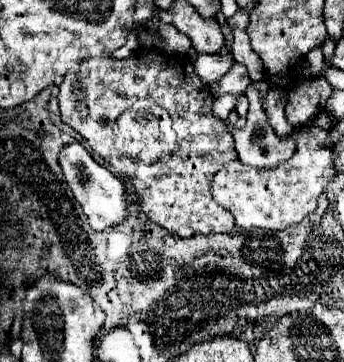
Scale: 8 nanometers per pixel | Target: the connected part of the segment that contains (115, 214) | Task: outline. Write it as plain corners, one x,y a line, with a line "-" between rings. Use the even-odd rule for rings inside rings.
72,142
70,146
66,146
60,154
60,166
64,170
68,186
74,192
74,198
82,206
84,214
88,216
90,226
96,232
102,232
110,226
118,226
128,218
128,204
130,202
128,202
128,192
126,192
124,180
118,174
110,172
108,168
100,166
82,144

